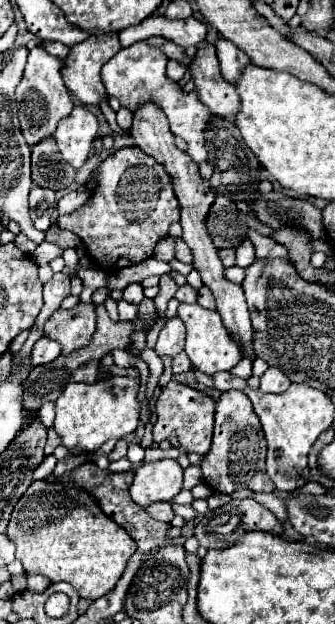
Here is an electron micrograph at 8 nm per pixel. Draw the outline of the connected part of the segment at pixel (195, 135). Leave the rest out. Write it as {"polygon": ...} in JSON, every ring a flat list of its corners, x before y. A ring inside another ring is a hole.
{"polygon":[[145,41,135,43,131,47,121,47,119,53,115,57,111,57,103,69,101,69,101,77,105,83,105,89,109,95,117,97,121,101,121,105,125,105,127,109,135,109,139,103,151,99,155,101,167,115,169,125,171,125,171,133,179,135,185,139,187,143,187,155,197,163,203,165,203,161,207,159,207,149,203,145,203,125,207,121,207,117,211,117,211,111,199,103,195,99,195,91,191,93,183,93,181,87,173,81,169,81,165,77,165,65,167,65,167,57,155,49,149,47]]}

